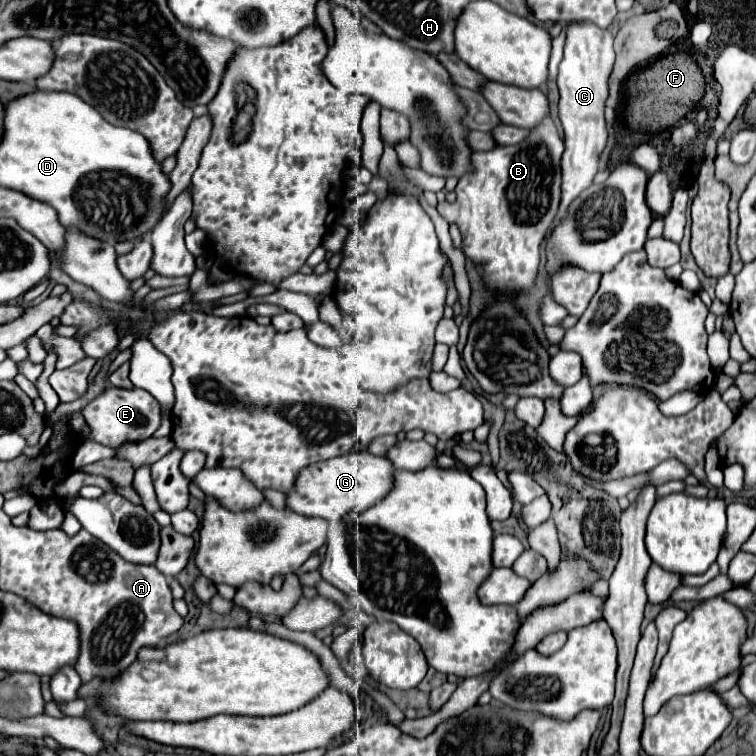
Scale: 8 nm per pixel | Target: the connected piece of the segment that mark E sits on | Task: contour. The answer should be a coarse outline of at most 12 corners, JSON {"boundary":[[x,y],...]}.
{"boundary":[[107,386],[83,408],[91,440],[149,438],[159,402],[143,388]]}

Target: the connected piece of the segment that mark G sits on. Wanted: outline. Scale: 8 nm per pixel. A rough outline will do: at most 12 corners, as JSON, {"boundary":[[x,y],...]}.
{"boundary":[[349,452],[303,468],[285,502],[339,520],[389,494],[393,464]]}

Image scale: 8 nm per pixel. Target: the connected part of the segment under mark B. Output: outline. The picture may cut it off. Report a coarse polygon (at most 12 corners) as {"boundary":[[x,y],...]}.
{"boundary":[[547,116],[515,146],[473,152],[457,200],[463,254],[489,286],[535,282],[561,202]]}

